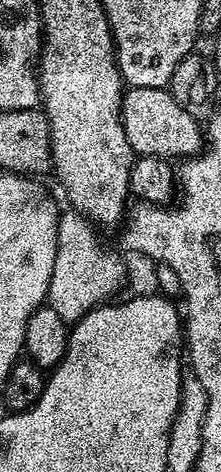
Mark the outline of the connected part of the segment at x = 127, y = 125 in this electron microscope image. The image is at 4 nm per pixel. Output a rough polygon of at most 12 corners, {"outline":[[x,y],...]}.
{"outline":[[127,88],[122,127],[138,157],[185,159],[203,126],[169,88]]}

